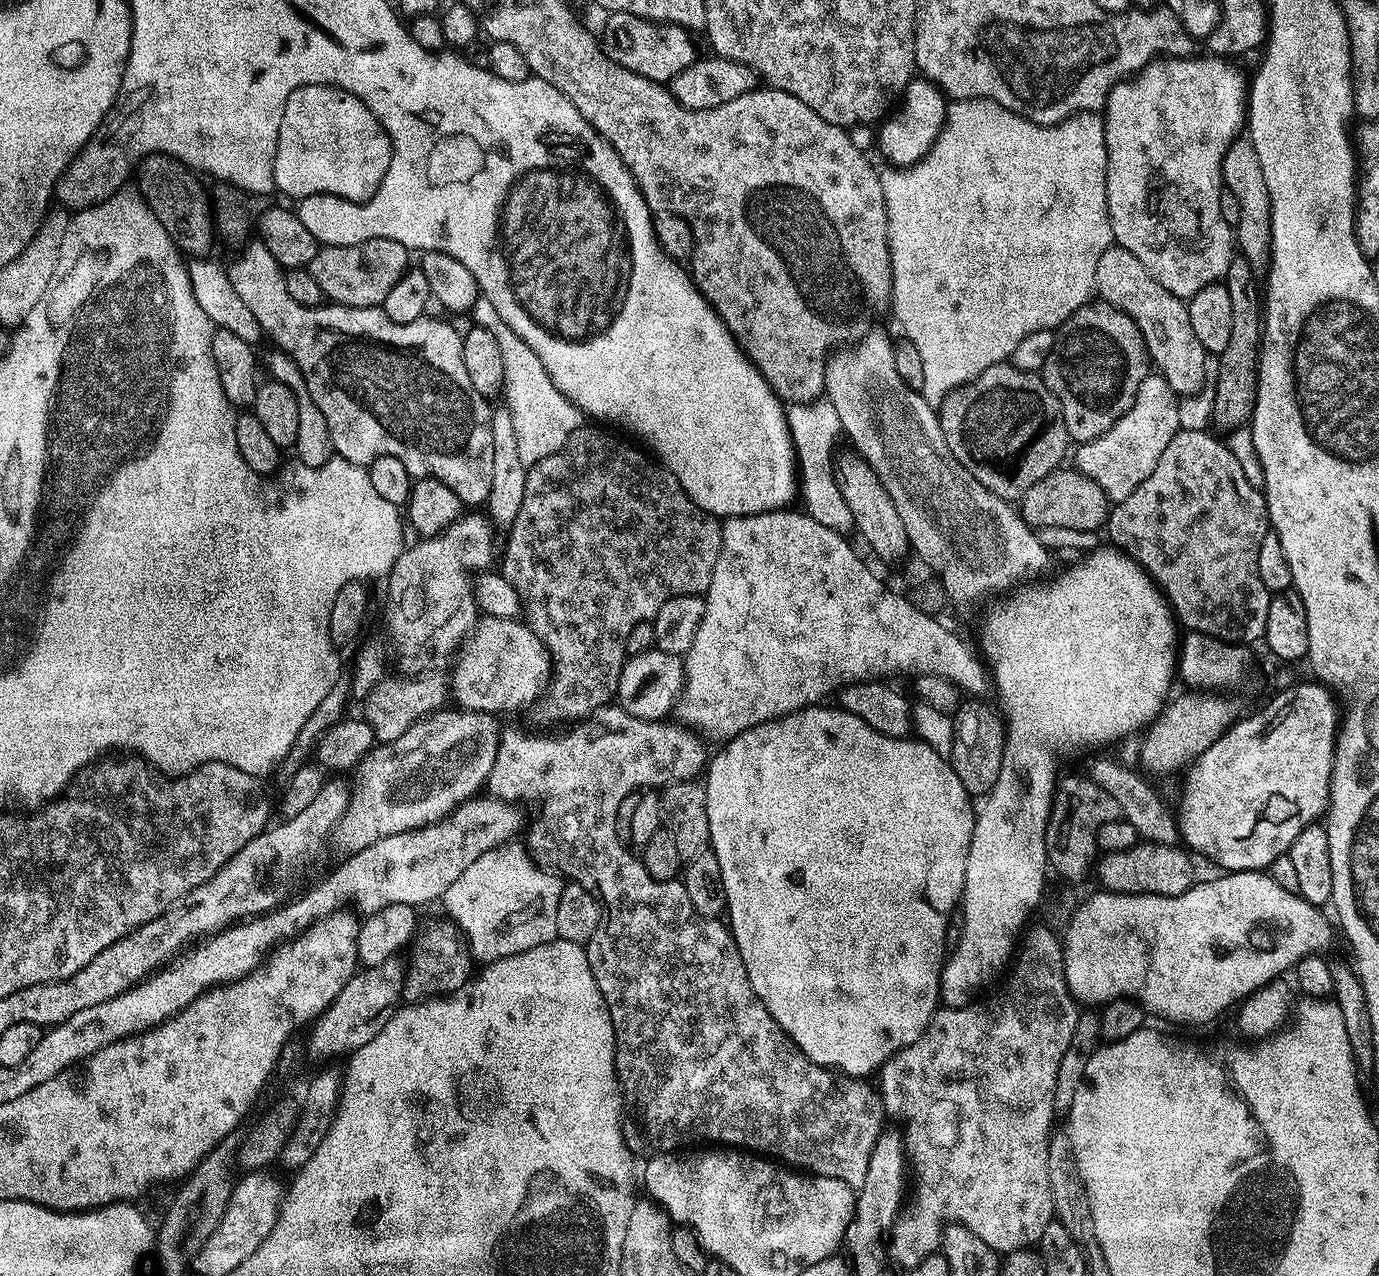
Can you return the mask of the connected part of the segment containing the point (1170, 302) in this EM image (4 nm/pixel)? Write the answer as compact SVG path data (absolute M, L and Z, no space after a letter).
M1113 246L1102 254L1102 258L1098 258L1096 292L1103 303L1122 310L1138 326L1149 361L1155 371L1164 376L1177 397L1193 396L1206 383L1210 376L1210 356L1190 327L1187 303L1181 297L1170 294L1166 286L1154 282L1146 266L1142 266L1130 250Z

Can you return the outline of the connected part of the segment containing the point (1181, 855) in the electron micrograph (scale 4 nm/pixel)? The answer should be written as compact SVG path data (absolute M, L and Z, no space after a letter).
M1138 842L1130 850L1109 852L1099 858L1100 865L1097 868L1095 865L1094 876L1096 872L1097 878L1100 879L1099 887L1109 892L1181 896L1194 883L1193 857L1183 847L1177 845Z

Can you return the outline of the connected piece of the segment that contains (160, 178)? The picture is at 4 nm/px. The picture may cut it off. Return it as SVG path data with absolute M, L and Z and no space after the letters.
M154 152L140 161L134 176L134 180L140 183L139 196L150 206L158 222L162 222L166 234L170 234L177 249L188 258L207 257L211 253L208 251L211 250L212 243L217 243L218 240L212 223L210 192L199 179L203 180L193 169L163 152Z

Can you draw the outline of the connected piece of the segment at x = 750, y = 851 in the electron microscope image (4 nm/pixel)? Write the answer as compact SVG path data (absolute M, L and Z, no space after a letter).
M828 706L804 708L777 720L767 720L727 741L706 765L706 818L710 822L710 847L718 858L726 890L726 923L742 954L742 966L746 966L754 994L758 994L766 1010L770 1010L770 1018L782 1026L810 1062L853 1078L868 1078L895 1052L910 1046L910 1042L918 1042L941 1003L940 979L946 959L948 923L964 894L966 858L978 812L975 807L972 809L973 797L958 782L951 763L919 738L887 736L842 707L824 707Z

